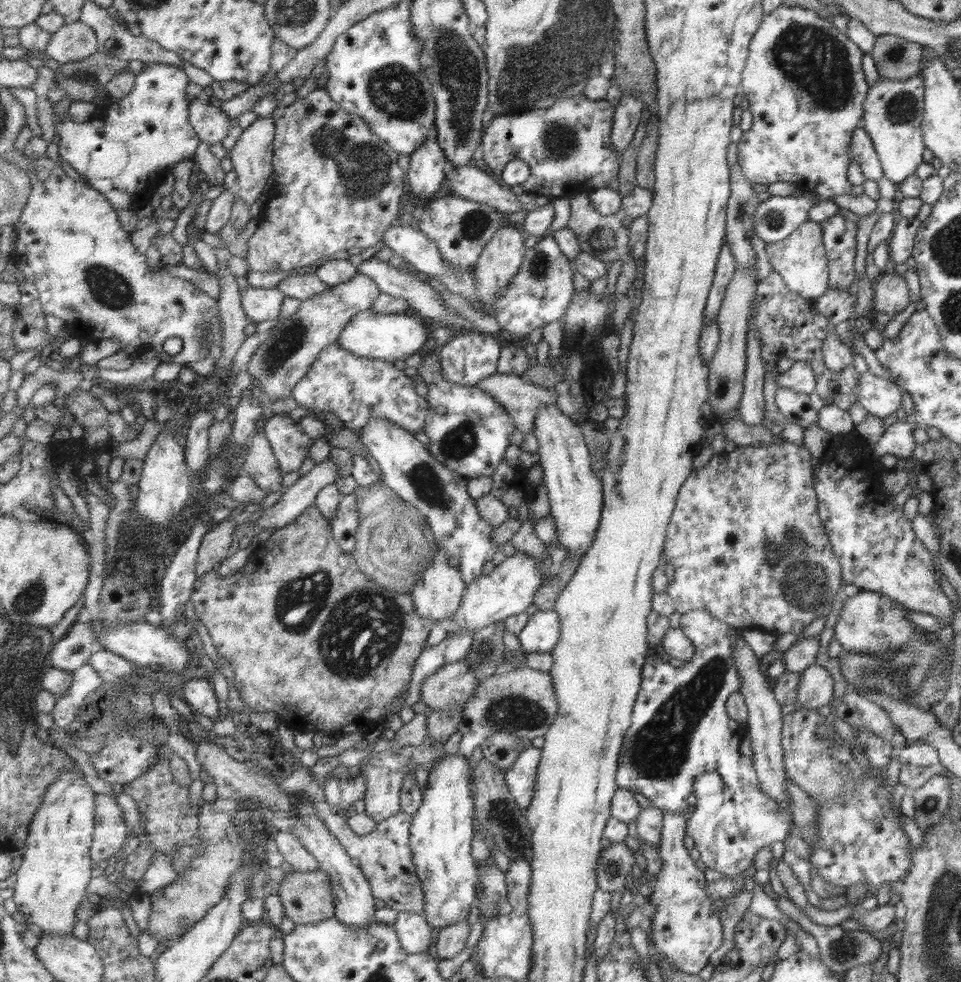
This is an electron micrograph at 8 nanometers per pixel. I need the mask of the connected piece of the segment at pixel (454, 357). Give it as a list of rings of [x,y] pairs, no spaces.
[[[469,331],[456,334],[440,353],[447,380],[475,387],[478,382],[498,373],[502,347],[494,334]]]

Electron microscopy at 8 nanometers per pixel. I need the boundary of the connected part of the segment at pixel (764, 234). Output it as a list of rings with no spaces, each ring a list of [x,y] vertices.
[[[771,195],[760,201],[751,224],[759,240],[764,244],[787,238],[795,228],[808,220],[808,208],[812,205],[808,196],[789,197]]]

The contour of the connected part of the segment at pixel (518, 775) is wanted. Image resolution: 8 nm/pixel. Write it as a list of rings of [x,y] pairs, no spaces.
[[[526,748],[513,767],[506,770],[506,782],[519,806],[527,810],[534,799],[542,748]]]

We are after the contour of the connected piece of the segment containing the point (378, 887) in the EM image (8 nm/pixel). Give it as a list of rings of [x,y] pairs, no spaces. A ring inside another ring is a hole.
[[[305,770],[305,774],[290,774],[285,779],[274,776],[273,779],[280,784],[288,794],[307,795],[315,805],[316,814],[319,815],[330,831],[338,838],[339,843],[353,857],[357,858],[359,867],[370,881],[372,892],[376,899],[387,903],[387,907],[396,911],[409,911],[425,914],[425,895],[417,867],[411,851],[411,825],[414,817],[402,809],[390,819],[384,820],[376,826],[376,829],[365,836],[359,836],[351,830],[347,816],[327,802],[321,780],[311,777]]]

